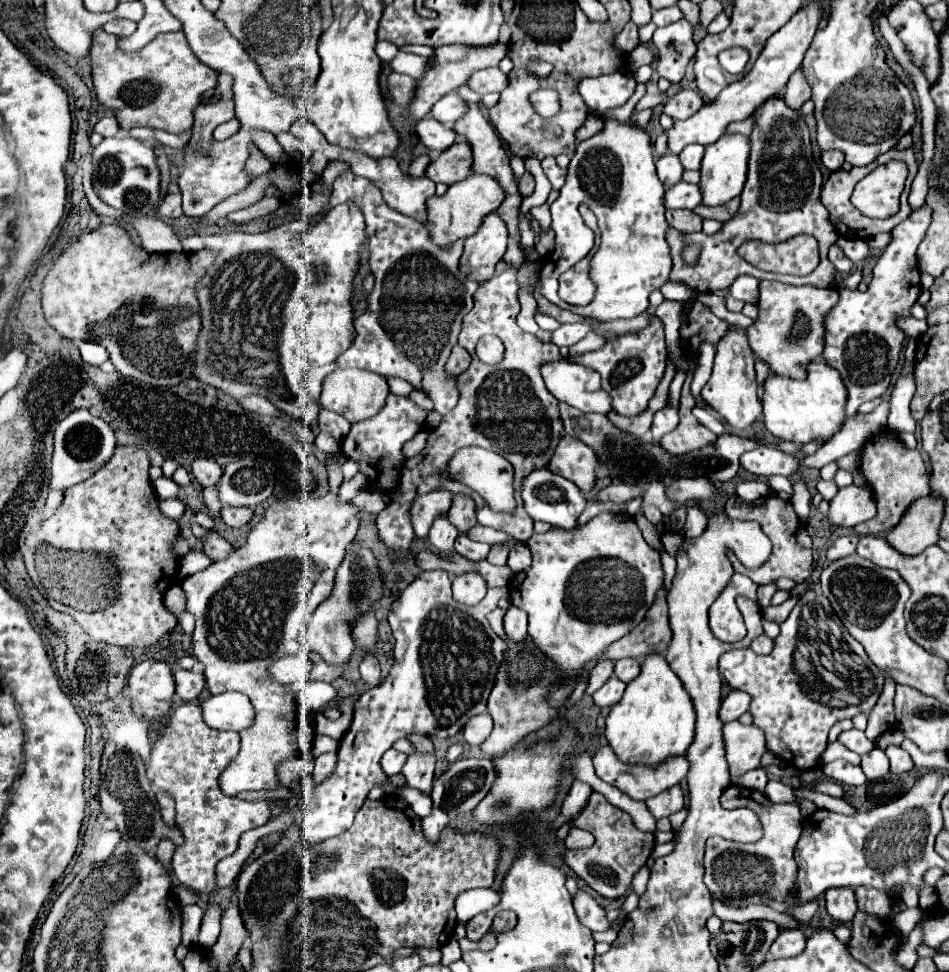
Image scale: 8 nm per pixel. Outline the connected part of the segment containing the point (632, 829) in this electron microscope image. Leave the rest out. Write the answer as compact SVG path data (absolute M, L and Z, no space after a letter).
M593 792L587 806L571 822L563 824L557 830L557 840L563 840L571 828L589 830L591 834L595 834L595 844L591 848L585 848L585 852L563 852L563 862L577 874L577 878L581 878L603 898L615 900L625 896L631 888L633 876L639 872L641 866L645 866L655 846L653 834L641 832L627 812L609 804L599 792Z

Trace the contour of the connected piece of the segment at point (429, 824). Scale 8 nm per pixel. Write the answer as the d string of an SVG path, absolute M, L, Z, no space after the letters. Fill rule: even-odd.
M465 758L465 760L459 760L455 762L449 770L445 770L445 774L439 776L439 780L433 784L433 792L431 792L431 798L433 798L433 814L423 818L423 830L425 830L425 836L427 840L435 840L441 832L443 826L451 824L461 812L469 812L477 806L477 802L481 802L485 798L485 794L491 790L491 784L493 784L495 776L493 772L485 772L483 764L477 764L477 758Z

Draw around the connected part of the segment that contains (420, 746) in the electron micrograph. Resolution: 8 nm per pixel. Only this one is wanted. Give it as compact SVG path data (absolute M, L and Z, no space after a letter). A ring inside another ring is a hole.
M409 734L407 740L413 744L415 752L407 758L401 774L405 776L411 788L419 788L423 792L431 792L433 770L435 770L435 746L429 736Z

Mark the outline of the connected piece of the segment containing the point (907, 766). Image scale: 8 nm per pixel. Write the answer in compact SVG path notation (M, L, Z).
M889 746L885 750L889 762L891 762L891 772L893 774L901 774L901 772L907 772L913 768L913 760L911 756L901 748L901 746Z

